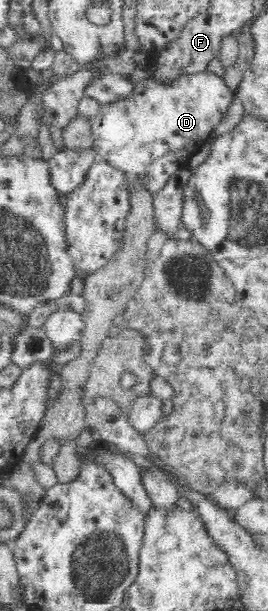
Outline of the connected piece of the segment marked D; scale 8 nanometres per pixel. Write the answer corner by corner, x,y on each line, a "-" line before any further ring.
208,71
182,75
173,85
154,83
151,78
140,80
132,86
127,98
99,107
98,114
90,121
92,146
100,161
119,168
123,173
123,182
128,193
134,193
138,187
153,193
158,191
172,174
179,171
182,163
189,161
209,133
224,118
234,94
222,77

